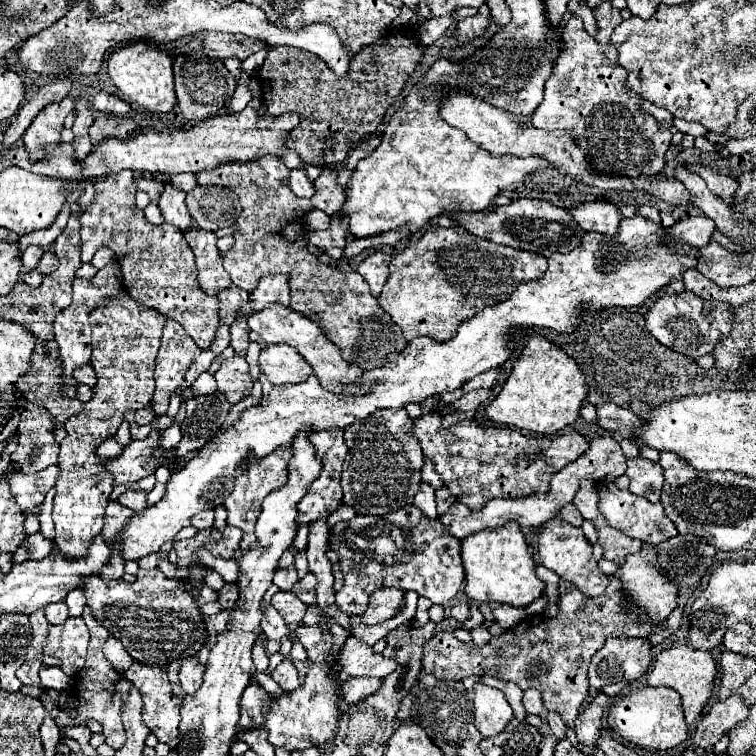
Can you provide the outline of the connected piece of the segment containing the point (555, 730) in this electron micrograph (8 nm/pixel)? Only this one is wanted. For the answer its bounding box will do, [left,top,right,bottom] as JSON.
[546,711,566,741]

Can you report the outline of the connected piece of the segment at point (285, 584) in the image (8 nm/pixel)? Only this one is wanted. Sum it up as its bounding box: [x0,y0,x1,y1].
[274,565,298,591]

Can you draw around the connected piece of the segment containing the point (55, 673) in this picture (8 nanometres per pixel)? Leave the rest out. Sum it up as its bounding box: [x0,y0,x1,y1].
[40,667,72,691]

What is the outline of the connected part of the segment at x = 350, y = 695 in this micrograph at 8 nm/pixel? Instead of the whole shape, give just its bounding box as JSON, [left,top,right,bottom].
[342,679,382,705]

